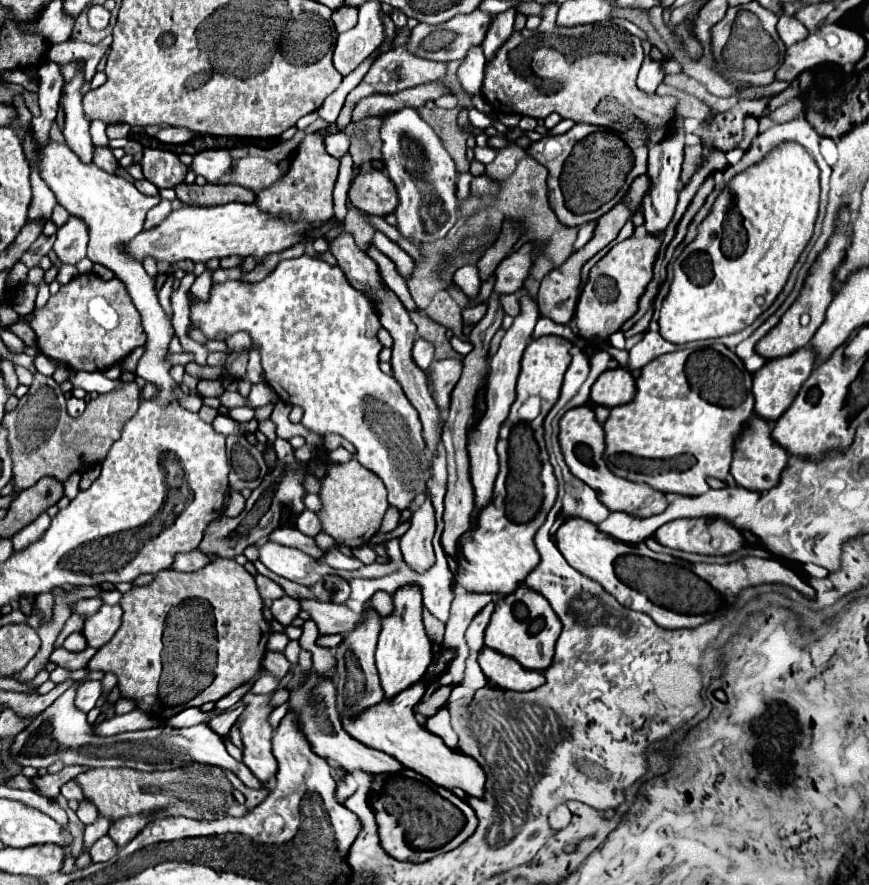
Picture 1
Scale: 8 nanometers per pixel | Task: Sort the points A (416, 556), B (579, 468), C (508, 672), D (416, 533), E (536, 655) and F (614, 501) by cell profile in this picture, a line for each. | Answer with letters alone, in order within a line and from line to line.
A D
B F
C
E

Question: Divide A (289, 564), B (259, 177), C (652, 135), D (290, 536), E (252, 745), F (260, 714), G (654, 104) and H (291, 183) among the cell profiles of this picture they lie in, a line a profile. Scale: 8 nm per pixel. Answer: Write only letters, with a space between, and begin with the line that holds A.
A
B
C G
D
E F
H

